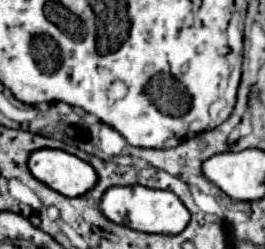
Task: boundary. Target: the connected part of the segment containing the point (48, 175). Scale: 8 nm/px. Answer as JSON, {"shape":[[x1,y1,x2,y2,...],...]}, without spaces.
{"shape":[[36,150,30,154,28,168,36,180,62,196,82,196,98,182,98,174,88,162,64,150]]}

